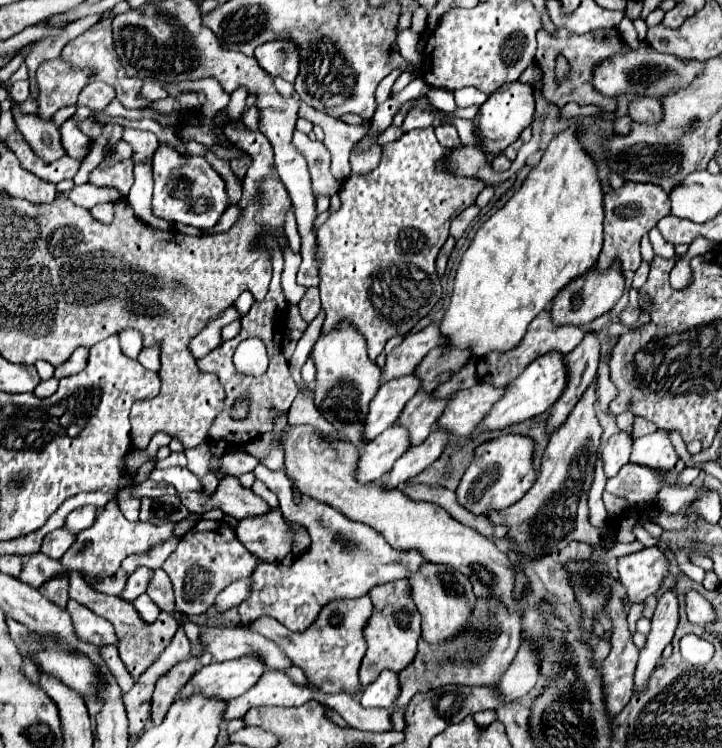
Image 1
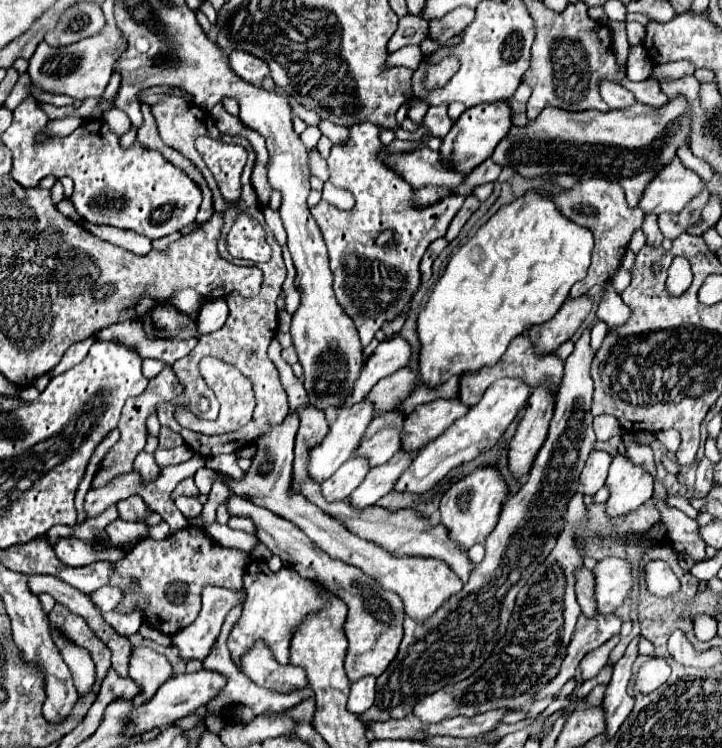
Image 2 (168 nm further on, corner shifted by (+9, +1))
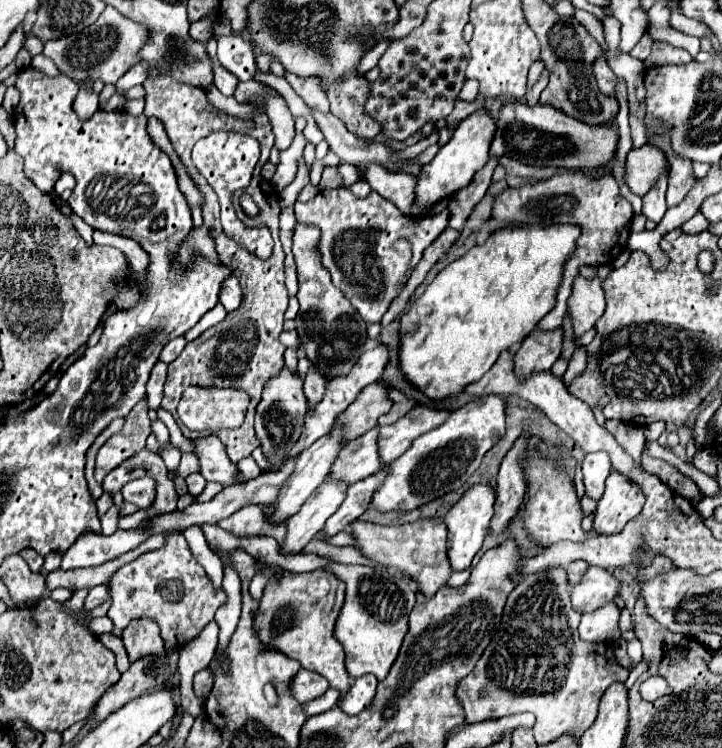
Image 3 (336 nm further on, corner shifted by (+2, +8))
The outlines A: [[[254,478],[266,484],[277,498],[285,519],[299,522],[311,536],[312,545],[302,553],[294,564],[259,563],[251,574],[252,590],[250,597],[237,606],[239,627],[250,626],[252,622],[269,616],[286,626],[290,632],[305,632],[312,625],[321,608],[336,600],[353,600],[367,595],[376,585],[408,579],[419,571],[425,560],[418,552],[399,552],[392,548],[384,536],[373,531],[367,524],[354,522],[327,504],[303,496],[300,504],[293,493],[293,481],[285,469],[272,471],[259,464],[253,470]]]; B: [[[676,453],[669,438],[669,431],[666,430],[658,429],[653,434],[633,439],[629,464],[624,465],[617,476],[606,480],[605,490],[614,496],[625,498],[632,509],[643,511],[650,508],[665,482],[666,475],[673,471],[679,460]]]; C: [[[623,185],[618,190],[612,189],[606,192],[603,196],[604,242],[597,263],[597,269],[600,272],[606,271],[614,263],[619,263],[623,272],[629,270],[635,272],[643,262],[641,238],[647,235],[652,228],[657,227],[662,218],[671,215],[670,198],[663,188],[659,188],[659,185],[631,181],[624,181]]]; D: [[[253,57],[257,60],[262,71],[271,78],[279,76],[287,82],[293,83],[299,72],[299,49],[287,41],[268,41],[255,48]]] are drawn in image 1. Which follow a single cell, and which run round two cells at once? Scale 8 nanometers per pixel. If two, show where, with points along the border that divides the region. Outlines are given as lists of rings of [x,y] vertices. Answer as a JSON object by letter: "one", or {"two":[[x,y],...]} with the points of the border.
{"A":"one","B":{"two":[[629,463],[638,463],[650,467],[665,476]]},"C":"one","D":"one"}

